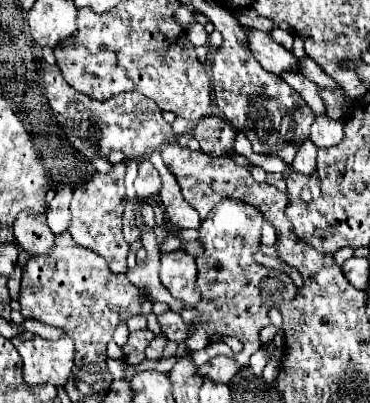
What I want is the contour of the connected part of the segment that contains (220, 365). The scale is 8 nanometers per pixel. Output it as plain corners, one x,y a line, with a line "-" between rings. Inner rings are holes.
213,357
209,363
197,369
199,377
211,379
213,383
229,383
231,377
241,369
241,365
231,357

